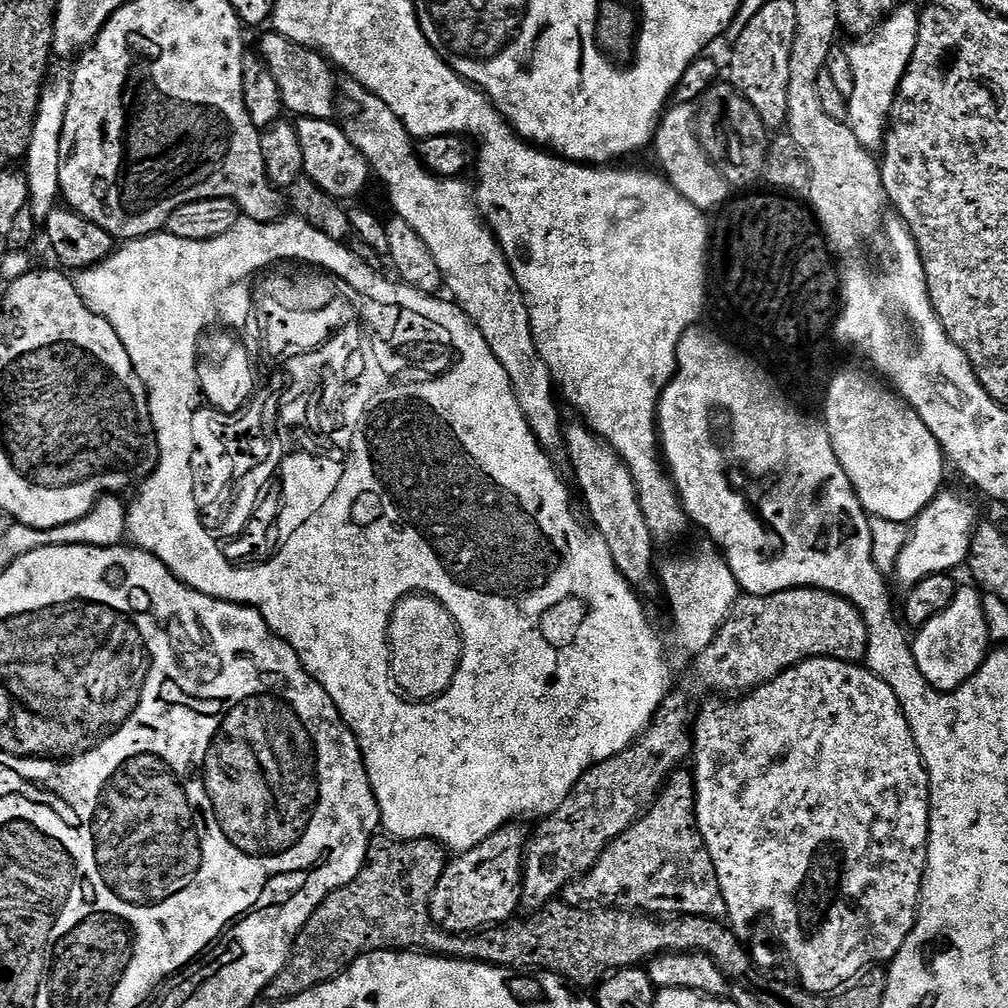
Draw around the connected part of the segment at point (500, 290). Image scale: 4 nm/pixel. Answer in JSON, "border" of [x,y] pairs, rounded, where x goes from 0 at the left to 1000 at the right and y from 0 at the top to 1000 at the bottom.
{"border":[[[341,77],[335,83],[335,115],[339,120],[339,126],[343,137],[363,157],[366,168],[375,178],[381,182],[385,189],[385,198],[389,201],[392,213],[399,219],[404,220],[419,240],[431,252],[431,260],[435,260],[435,268],[440,273],[440,286],[443,293],[456,305],[467,317],[468,322],[482,335],[482,343],[498,359],[498,367],[506,375],[506,383],[510,387],[510,395],[514,395],[514,403],[530,431],[530,435],[536,443],[545,450],[552,450],[552,447],[561,443],[560,427],[561,418],[556,418],[556,403],[554,397],[554,386],[548,376],[548,369],[542,363],[538,351],[534,351],[534,343],[530,339],[530,331],[526,323],[526,312],[520,299],[518,288],[506,268],[504,258],[500,255],[500,249],[488,227],[480,220],[476,213],[476,207],[472,205],[470,190],[459,182],[459,178],[438,179],[425,170],[420,158],[413,155],[411,136],[399,125],[395,113],[383,105],[370,91],[364,91],[353,79]]]}

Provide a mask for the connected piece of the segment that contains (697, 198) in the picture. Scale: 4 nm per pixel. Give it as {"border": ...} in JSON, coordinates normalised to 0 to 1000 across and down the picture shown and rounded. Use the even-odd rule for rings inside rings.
{"border":[[[686,103],[667,105],[660,110],[656,123],[649,136],[649,148],[655,158],[658,174],[664,183],[667,183],[688,205],[695,208],[702,206],[714,206],[721,203],[724,184],[714,170],[706,164],[706,159],[698,152],[698,146],[694,144],[694,137],[690,134],[689,122],[692,118],[690,107]]]}

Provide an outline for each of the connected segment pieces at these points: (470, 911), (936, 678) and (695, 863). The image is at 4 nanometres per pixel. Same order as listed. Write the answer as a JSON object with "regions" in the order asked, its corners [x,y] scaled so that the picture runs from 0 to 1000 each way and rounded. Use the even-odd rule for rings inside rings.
{"regions":[[[[512,815],[502,817],[474,839],[470,839],[464,845],[455,846],[441,856],[440,866],[435,873],[435,879],[431,881],[427,897],[429,913],[436,921],[453,927],[471,927],[493,917],[503,917],[515,906],[512,904],[517,904],[520,851],[526,829],[525,826],[520,826],[516,819]]],[[[953,582],[946,597],[942,597],[935,609],[923,613],[923,617],[919,617],[904,636],[905,652],[909,654],[911,665],[915,665],[919,677],[933,687],[945,687],[957,679],[971,665],[982,646],[976,596],[973,588],[964,583]]],[[[683,768],[679,778],[671,782],[675,790],[652,790],[650,798],[630,813],[593,851],[588,861],[563,877],[558,886],[559,896],[572,899],[598,899],[600,901],[617,901],[624,905],[650,907],[655,911],[674,911],[677,909],[705,909],[714,911],[721,906],[722,900],[716,891],[712,879],[712,867],[704,851],[704,843],[692,823],[690,811],[690,771]]]]}

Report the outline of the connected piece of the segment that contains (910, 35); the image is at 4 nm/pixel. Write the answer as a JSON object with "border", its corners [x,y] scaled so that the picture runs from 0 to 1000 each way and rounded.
{"border":[[[894,6],[872,25],[871,31],[864,38],[840,45],[839,51],[847,71],[847,91],[840,98],[839,122],[847,129],[847,137],[851,137],[851,141],[855,141],[855,145],[863,149],[872,148],[879,138],[893,82],[899,73],[901,63],[905,61],[911,33],[913,33],[911,12],[900,6]]]}

